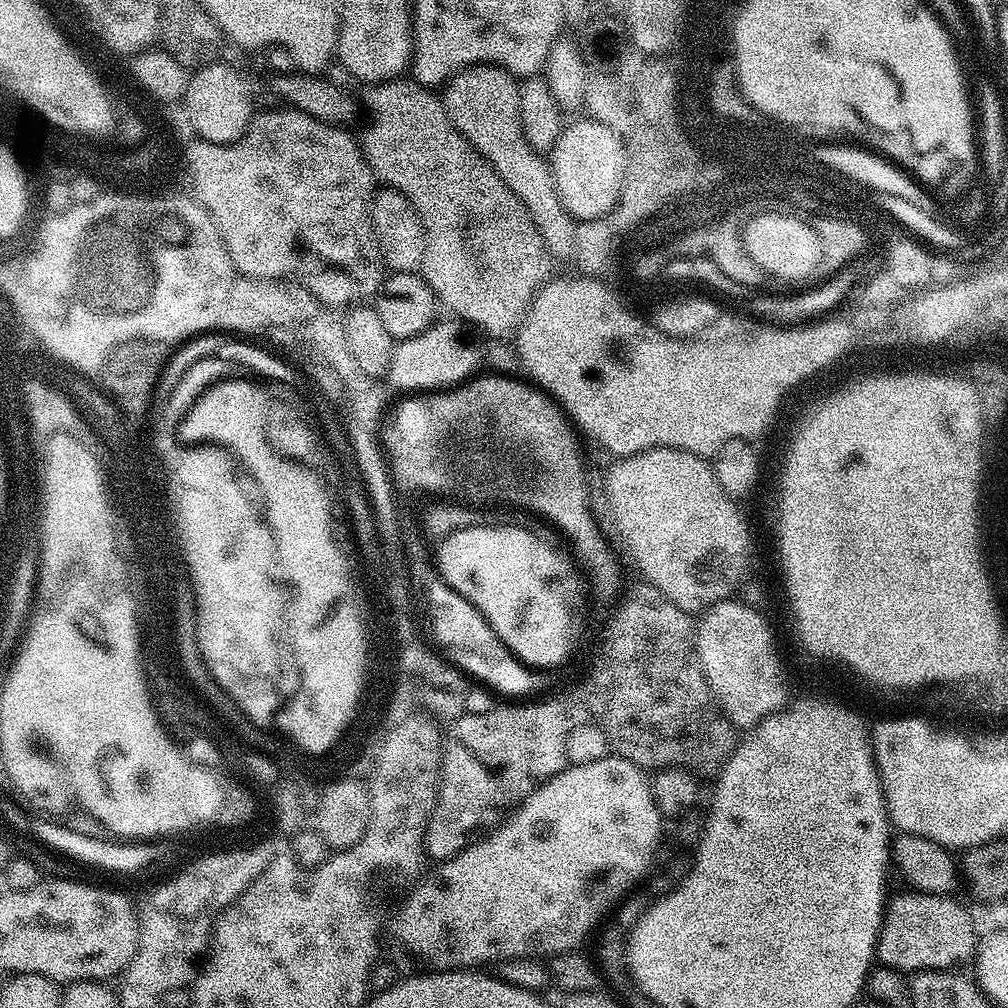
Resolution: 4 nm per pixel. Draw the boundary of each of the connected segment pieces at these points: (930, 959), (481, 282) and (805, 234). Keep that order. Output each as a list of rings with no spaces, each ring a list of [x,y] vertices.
[[[907,890],[887,901],[880,937],[876,939],[876,960],[883,967],[899,968],[905,974],[915,974],[926,968],[952,970],[976,954],[978,937],[970,922],[968,908],[951,895],[935,896],[929,892]]]
[[[397,78],[369,84],[363,90],[362,104],[368,107],[369,120],[364,133],[358,136],[360,148],[377,181],[397,188],[416,208],[426,238],[424,281],[437,301],[457,316],[452,315],[457,321],[481,328],[488,338],[507,341],[519,328],[520,318],[536,297],[536,291],[550,276],[550,253],[526,206],[522,206],[518,194],[498,178],[494,166],[490,166],[452,125],[443,99],[438,98],[433,89],[424,88],[411,78]]]
[[[766,212],[754,217],[743,228],[744,242],[750,257],[754,258],[764,272],[765,277],[777,276],[780,280],[809,279],[809,268],[819,264],[819,238],[811,228],[807,219],[799,220],[800,216],[787,212]]]

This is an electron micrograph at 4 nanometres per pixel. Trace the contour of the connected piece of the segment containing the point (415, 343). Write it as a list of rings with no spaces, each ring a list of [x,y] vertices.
[[[450,322],[433,323],[422,334],[395,343],[387,383],[390,382],[392,387],[410,394],[444,390],[469,379],[477,371],[475,368],[478,362],[481,363],[482,352],[462,332],[463,327],[459,323]]]

